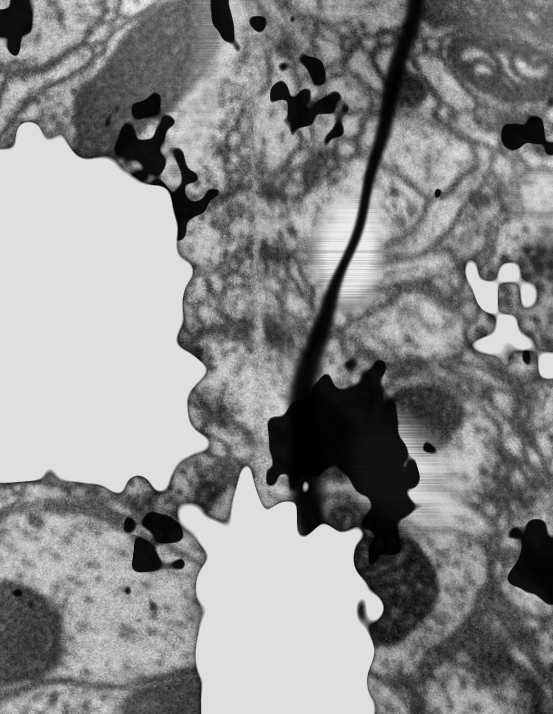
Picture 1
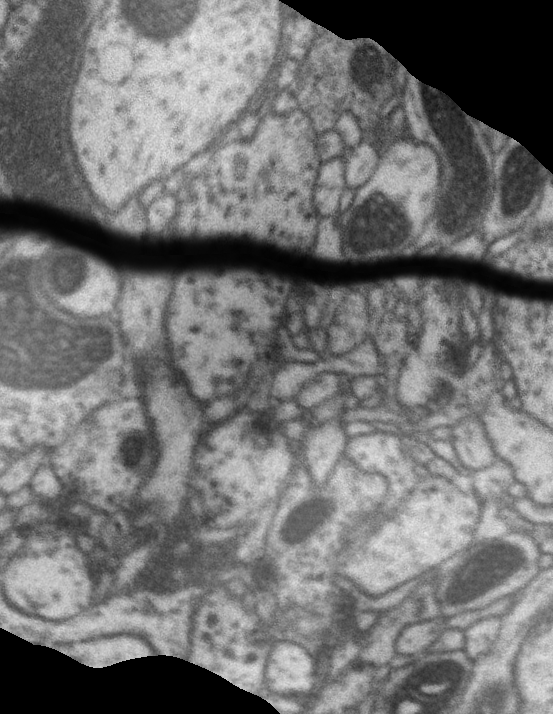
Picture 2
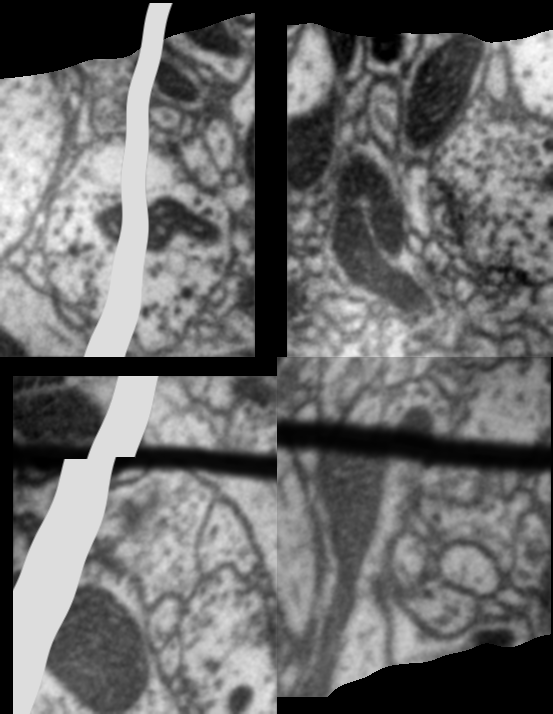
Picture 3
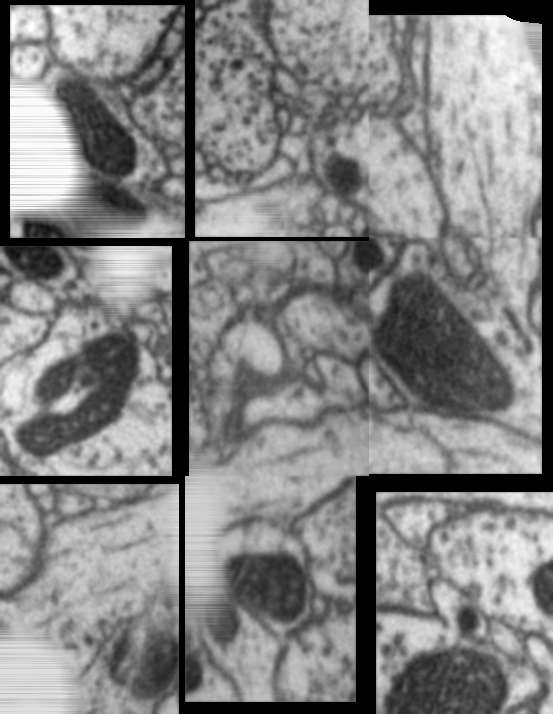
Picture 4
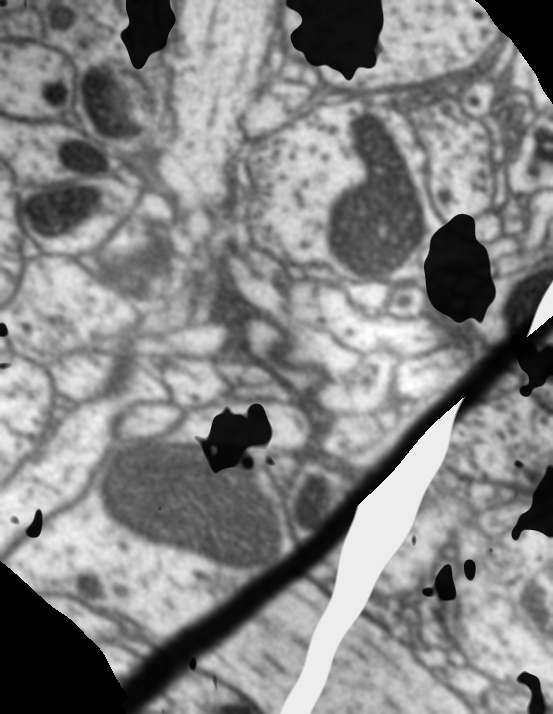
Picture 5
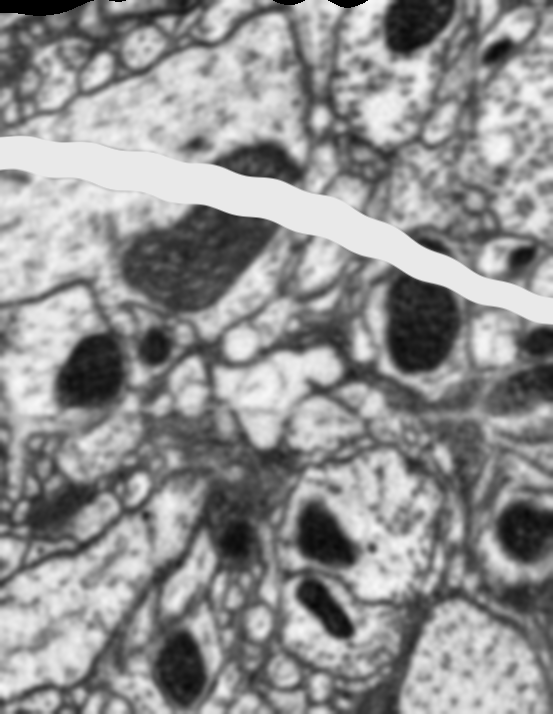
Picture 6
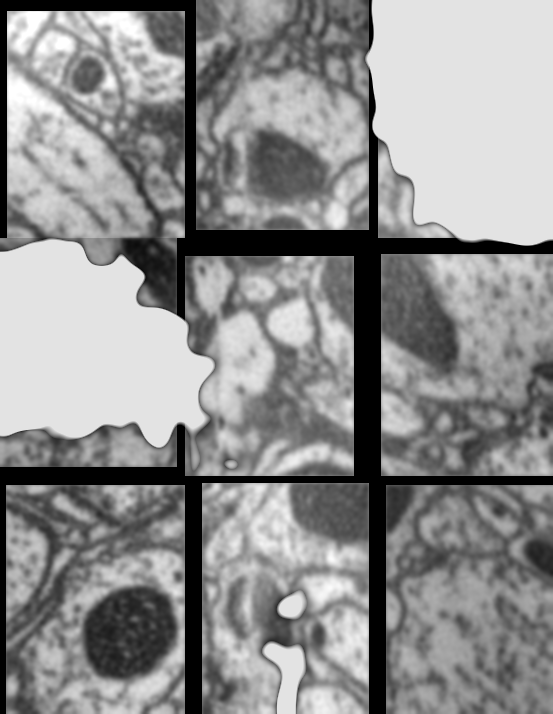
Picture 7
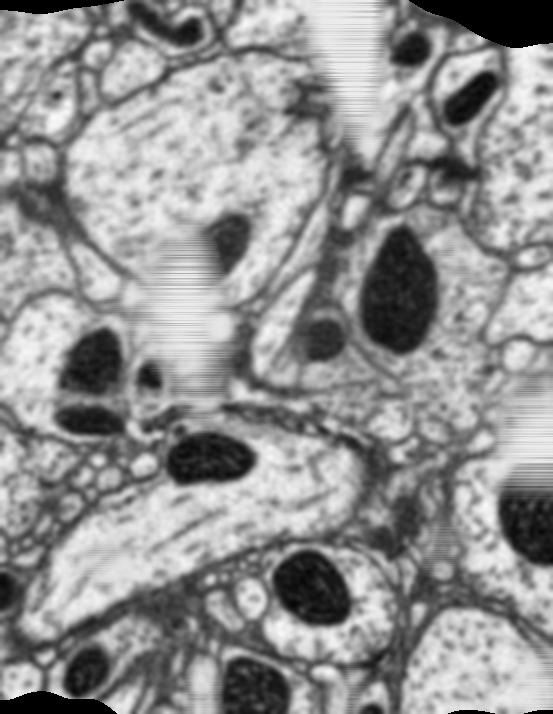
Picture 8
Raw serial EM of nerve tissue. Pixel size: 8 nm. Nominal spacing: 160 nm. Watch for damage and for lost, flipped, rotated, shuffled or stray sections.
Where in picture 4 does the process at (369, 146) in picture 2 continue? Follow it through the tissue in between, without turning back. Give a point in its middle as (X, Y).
(28, 296)

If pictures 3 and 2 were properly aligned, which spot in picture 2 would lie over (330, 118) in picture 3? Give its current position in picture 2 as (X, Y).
(442, 193)

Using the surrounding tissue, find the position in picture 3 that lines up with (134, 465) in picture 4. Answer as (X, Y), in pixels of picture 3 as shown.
(91, 299)

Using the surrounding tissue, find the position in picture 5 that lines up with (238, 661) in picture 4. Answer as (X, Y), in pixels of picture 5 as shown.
(31, 141)

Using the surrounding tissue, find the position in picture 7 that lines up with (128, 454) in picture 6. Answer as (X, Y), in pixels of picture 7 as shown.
(200, 202)

